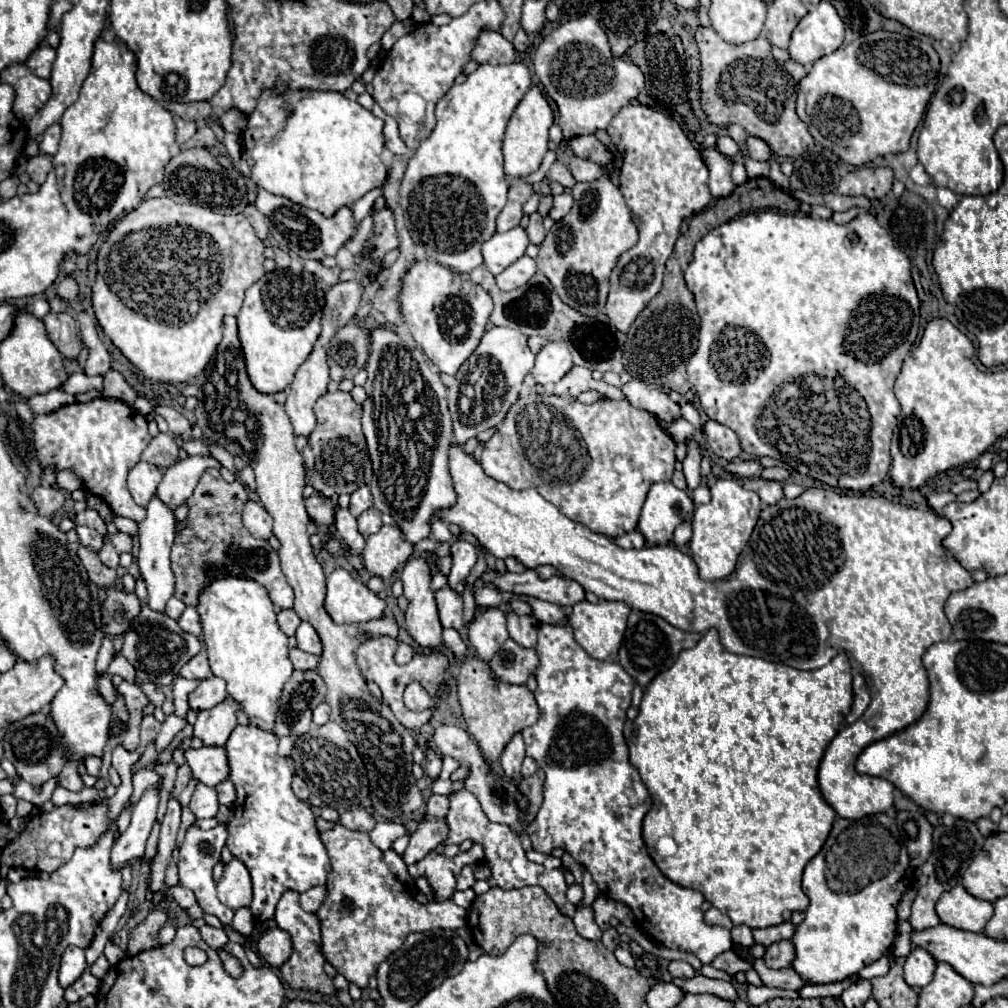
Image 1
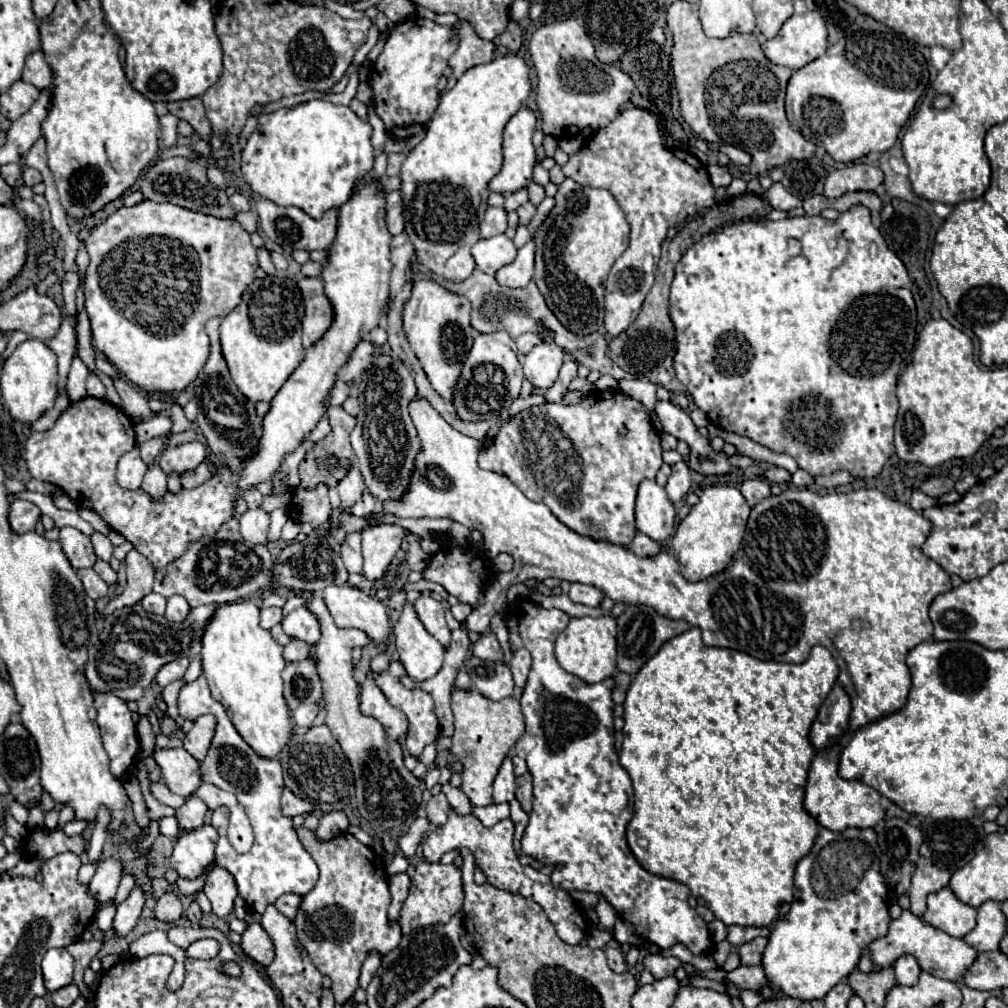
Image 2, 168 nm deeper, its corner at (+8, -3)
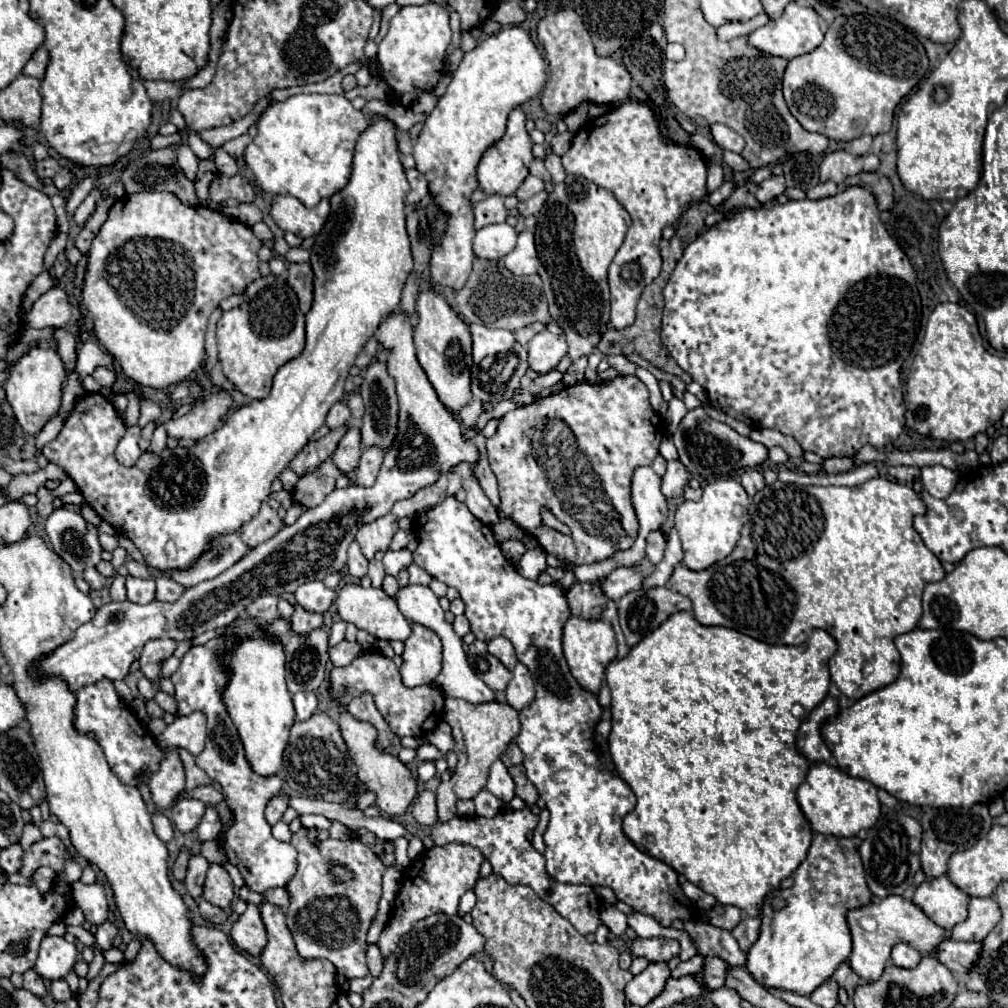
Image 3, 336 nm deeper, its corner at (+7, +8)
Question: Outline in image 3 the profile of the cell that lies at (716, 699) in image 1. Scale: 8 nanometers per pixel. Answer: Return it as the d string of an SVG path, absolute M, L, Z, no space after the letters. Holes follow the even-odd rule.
M677 612L667 622L663 622L655 632L645 636L637 646L633 646L627 658L623 658L621 662L611 662L605 670L613 698L611 700L613 728L609 734L609 748L617 774L631 786L631 790L637 796L637 806L623 818L623 832L627 834L627 838L641 852L669 864L675 872L683 874L703 892L715 896L719 904L737 906L747 916L759 916L767 894L779 890L781 880L793 876L793 872L805 860L807 850L811 846L813 830L797 802L797 788L807 776L809 760L799 752L799 748L795 748L795 736L801 720L791 714L791 708L793 704L801 704L805 712L811 712L827 696L831 684L829 658L835 654L835 650L837 642L825 630L815 630L801 646L771 646L731 628L701 626L693 616L693 612Z

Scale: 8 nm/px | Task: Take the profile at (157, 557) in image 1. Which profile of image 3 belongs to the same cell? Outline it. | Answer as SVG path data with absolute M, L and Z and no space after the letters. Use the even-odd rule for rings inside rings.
M157 424L155 432L153 432L153 440L151 440L151 446L147 448L147 452L151 454L159 454L167 448L167 434L165 434L165 426L163 424Z

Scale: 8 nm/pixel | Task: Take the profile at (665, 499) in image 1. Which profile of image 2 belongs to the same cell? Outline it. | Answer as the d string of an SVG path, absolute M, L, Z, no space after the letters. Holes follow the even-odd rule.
M644 479L636 497L636 527L654 541L664 541L674 533L674 505L664 487L652 479Z

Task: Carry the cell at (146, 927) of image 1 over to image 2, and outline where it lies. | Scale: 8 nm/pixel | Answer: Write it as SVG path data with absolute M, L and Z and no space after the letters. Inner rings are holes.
M166 891L160 899L158 899L158 905L156 905L156 917L160 921L166 921L166 923L172 923L176 919L180 919L182 915L182 903L180 903L180 897L176 891Z

